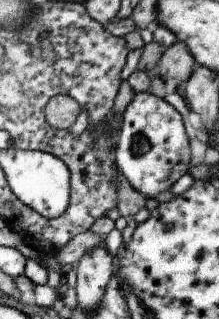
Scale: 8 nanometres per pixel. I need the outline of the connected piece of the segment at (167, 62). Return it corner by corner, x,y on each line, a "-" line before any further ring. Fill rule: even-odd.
176,40
161,57
161,63
158,65
161,69
160,76
164,81
170,77
176,77
181,81
178,85
178,89
181,90
192,73
194,62
194,56
189,52
186,44

